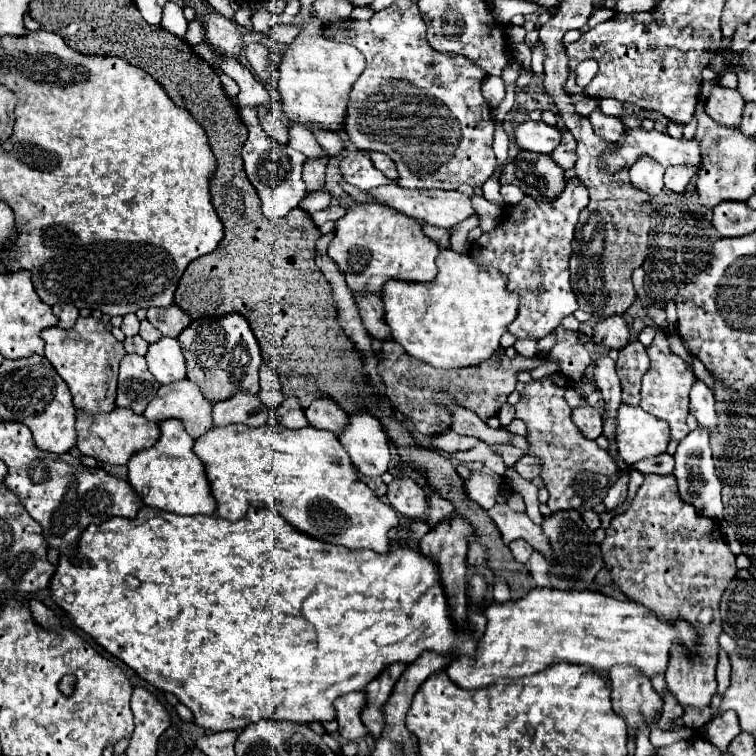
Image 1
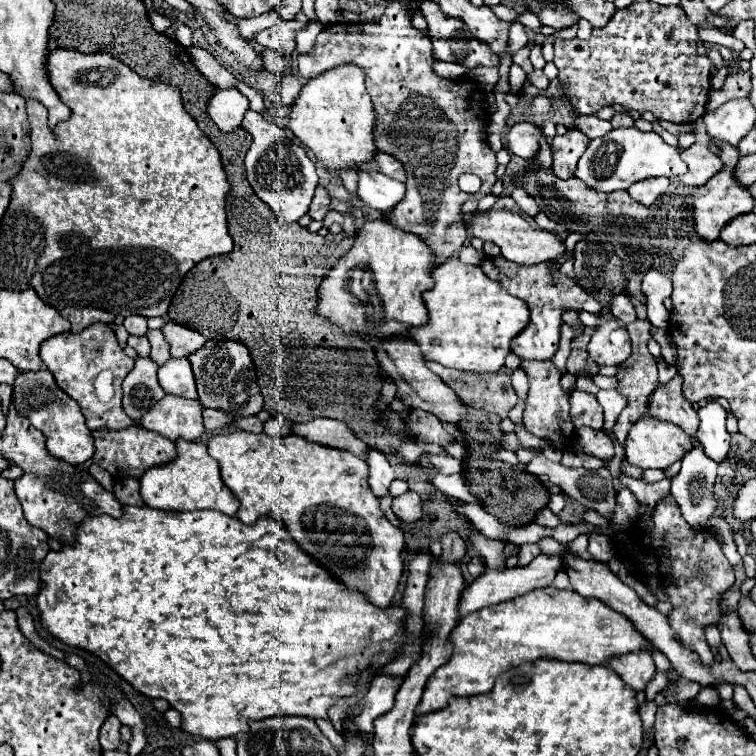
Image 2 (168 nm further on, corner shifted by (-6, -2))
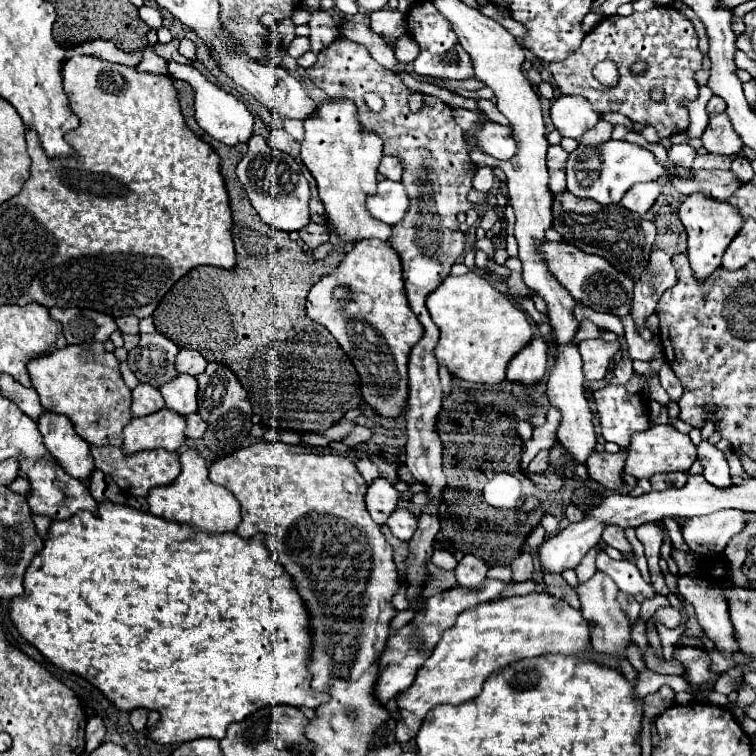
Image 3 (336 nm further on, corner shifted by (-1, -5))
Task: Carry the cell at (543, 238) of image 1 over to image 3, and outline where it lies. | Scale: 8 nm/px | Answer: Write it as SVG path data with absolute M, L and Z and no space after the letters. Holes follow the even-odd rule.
M541 335L533 337L507 365L507 379L523 385L541 383L547 371L547 343Z

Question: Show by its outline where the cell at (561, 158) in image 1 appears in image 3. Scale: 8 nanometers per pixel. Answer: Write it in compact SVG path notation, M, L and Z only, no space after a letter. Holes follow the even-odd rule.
M551 145L547 151L547 167L549 167L549 189L551 193L565 191L565 165L569 153L561 145Z

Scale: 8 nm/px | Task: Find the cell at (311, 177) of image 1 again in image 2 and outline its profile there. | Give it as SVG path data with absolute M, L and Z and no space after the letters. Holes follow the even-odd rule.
M318 186L316 194L314 194L314 200L312 200L310 208L308 208L308 216L312 220L324 220L328 208L330 208L330 194L322 186Z

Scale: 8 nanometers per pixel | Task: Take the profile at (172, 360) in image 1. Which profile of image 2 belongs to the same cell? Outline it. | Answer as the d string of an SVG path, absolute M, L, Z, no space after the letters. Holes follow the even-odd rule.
M172 358L158 368L158 382L166 394L198 400L194 374L188 358Z

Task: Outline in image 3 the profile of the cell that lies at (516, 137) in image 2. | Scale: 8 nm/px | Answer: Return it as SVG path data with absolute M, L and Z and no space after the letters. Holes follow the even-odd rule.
M487 121L479 131L477 131L477 147L481 147L485 153L489 153L495 159L507 161L515 155L517 143L511 135L511 127L491 123Z

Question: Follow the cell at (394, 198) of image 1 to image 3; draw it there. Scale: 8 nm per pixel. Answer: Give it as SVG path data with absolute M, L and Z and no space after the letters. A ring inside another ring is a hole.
M543 241L537 251L543 255L545 265L553 273L553 277L581 303L587 307L601 311L601 313L613 313L613 315L627 315L631 311L631 295L635 281L623 273L619 273L607 259L601 255L589 255L581 249L565 243L565 241Z

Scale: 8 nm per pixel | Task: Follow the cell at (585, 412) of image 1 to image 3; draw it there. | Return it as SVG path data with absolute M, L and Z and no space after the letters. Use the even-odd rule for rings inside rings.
M593 451L589 457L587 457L587 471L589 471L589 477L597 483L601 483L605 489L621 489L623 487L623 481L621 481L621 471L623 471L623 465L625 465L625 453L599 453L599 451Z

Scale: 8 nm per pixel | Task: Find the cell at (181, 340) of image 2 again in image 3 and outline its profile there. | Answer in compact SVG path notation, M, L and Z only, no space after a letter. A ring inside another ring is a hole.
M179 349L179 355L175 359L175 367L181 373L189 373L189 375L199 375L205 371L207 361L203 359L203 355L195 349Z

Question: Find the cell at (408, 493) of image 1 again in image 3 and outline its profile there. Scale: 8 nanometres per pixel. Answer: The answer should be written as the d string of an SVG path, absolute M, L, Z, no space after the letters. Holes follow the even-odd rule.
M395 509L387 519L387 527L397 539L409 541L417 529L417 517L409 509Z

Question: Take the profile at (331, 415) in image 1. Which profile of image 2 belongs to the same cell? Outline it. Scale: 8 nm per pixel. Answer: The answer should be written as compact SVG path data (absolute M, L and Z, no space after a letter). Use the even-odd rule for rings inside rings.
M316 418L306 424L292 424L292 434L312 444L348 450L362 460L366 460L366 454L370 452L370 446L364 444L360 438L352 436L346 424L340 424L338 420L330 420L330 418Z

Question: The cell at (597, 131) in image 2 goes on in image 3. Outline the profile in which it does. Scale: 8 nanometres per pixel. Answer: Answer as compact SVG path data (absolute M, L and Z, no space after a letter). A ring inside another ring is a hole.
M559 95L551 105L551 121L563 137L579 139L595 127L599 115L591 109L587 99L579 95Z

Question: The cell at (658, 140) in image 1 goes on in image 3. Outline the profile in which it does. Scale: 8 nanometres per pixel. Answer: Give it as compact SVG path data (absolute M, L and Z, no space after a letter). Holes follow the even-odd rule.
M609 139L599 147L579 145L575 151L571 151L567 161L567 189L577 197L593 199L601 205L619 203L625 191L635 183L657 181L663 175L667 175L667 169L657 161L657 157L649 149L629 141ZM595 153L597 153L597 165L595 165Z

